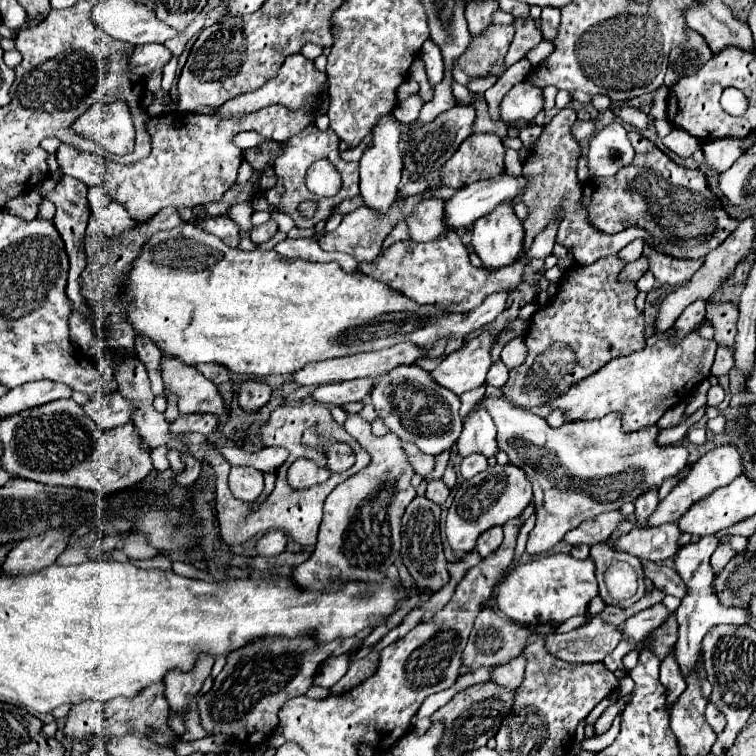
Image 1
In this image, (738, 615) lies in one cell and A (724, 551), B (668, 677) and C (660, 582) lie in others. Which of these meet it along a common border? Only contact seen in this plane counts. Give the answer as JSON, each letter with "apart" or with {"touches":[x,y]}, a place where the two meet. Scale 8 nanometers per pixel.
{"A":{"touches":[710,559]},"B":{"touches":[677,665]},"C":{"touches":[683,582]}}

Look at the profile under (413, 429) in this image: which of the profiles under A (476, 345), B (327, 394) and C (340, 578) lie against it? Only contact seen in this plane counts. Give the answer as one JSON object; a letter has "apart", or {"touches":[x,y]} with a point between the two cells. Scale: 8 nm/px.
{"A":{"touches":[442,385]},"B":{"touches":[372,389]},"C":{"touches":[396,434]}}

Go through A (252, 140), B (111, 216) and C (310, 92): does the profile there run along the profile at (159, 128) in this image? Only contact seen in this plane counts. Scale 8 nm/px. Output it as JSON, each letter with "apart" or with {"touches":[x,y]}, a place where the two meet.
{"A":{"touches":[249,131]},"B":{"touches":[116,200]},"C":{"touches":[264,107]}}

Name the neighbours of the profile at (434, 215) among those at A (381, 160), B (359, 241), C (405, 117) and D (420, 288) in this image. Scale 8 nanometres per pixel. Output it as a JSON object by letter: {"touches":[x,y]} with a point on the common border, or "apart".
{"A":"apart","B":{"touches":[412,208]},"C":"apart","D":{"touches":[431,240]}}

